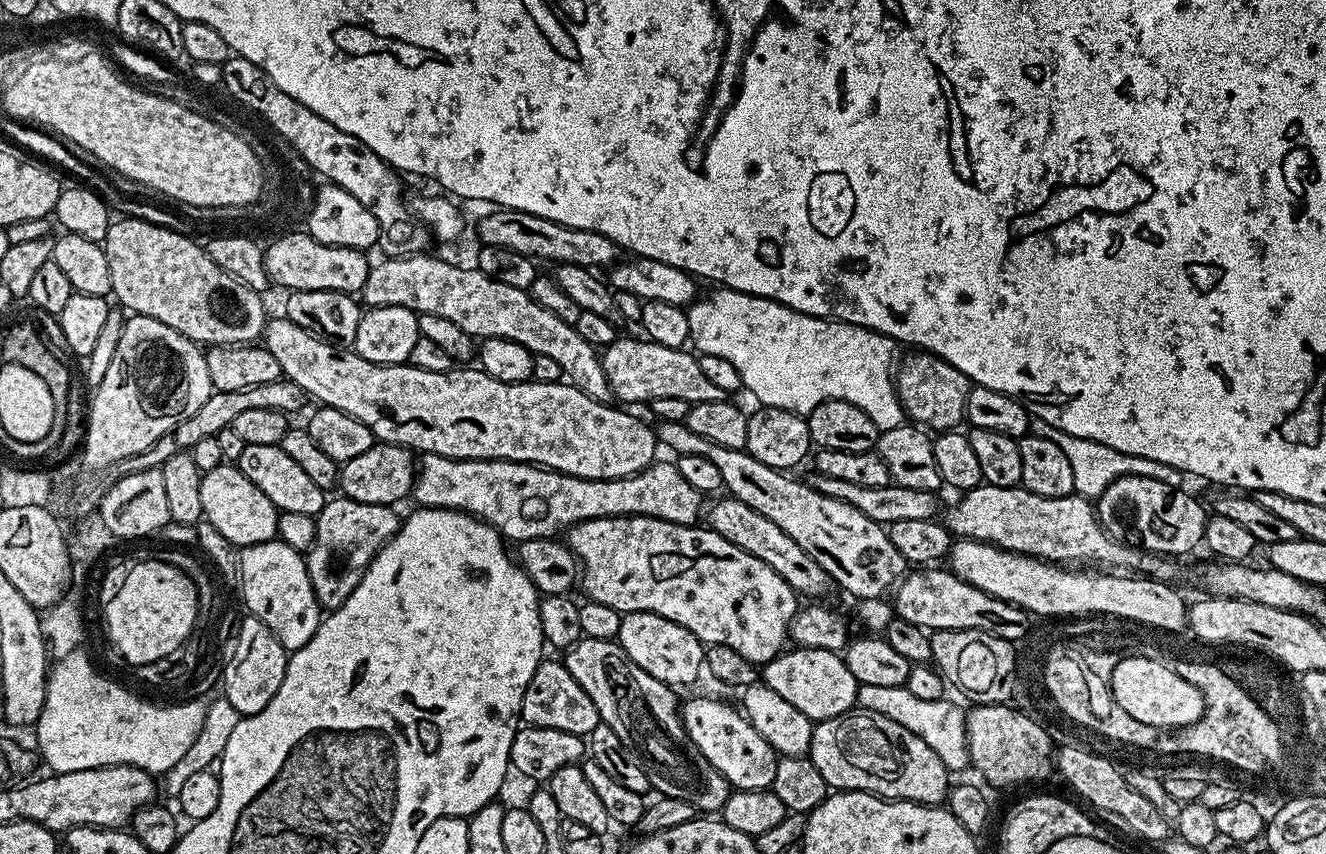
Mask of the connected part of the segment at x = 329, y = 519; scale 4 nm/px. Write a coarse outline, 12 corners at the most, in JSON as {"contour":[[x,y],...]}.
{"contour":[[329,499],[306,553],[324,610],[354,594],[402,523],[389,505]]}

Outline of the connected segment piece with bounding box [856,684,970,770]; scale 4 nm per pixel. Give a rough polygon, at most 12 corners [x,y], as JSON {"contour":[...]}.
{"contour":[[860,684],[856,704],[968,768],[965,709],[905,687]]}

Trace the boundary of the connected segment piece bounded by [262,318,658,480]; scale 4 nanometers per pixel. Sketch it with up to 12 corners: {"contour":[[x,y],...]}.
{"contour":[[286,318],[317,405],[452,460],[633,476],[658,436],[567,382],[375,364]]}

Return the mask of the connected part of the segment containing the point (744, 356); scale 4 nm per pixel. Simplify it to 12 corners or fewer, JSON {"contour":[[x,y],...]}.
{"contour":[[723,286],[687,309],[697,353],[763,407],[845,400],[905,423],[894,341]]}

